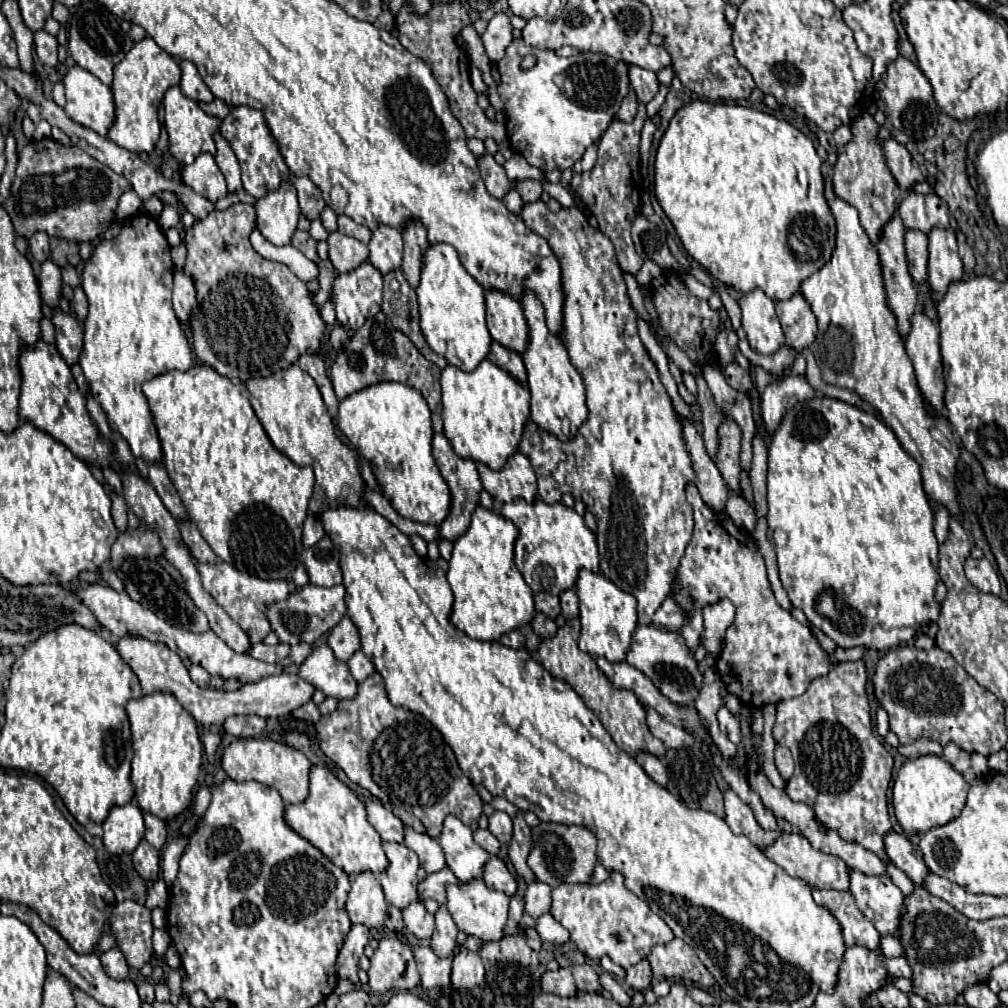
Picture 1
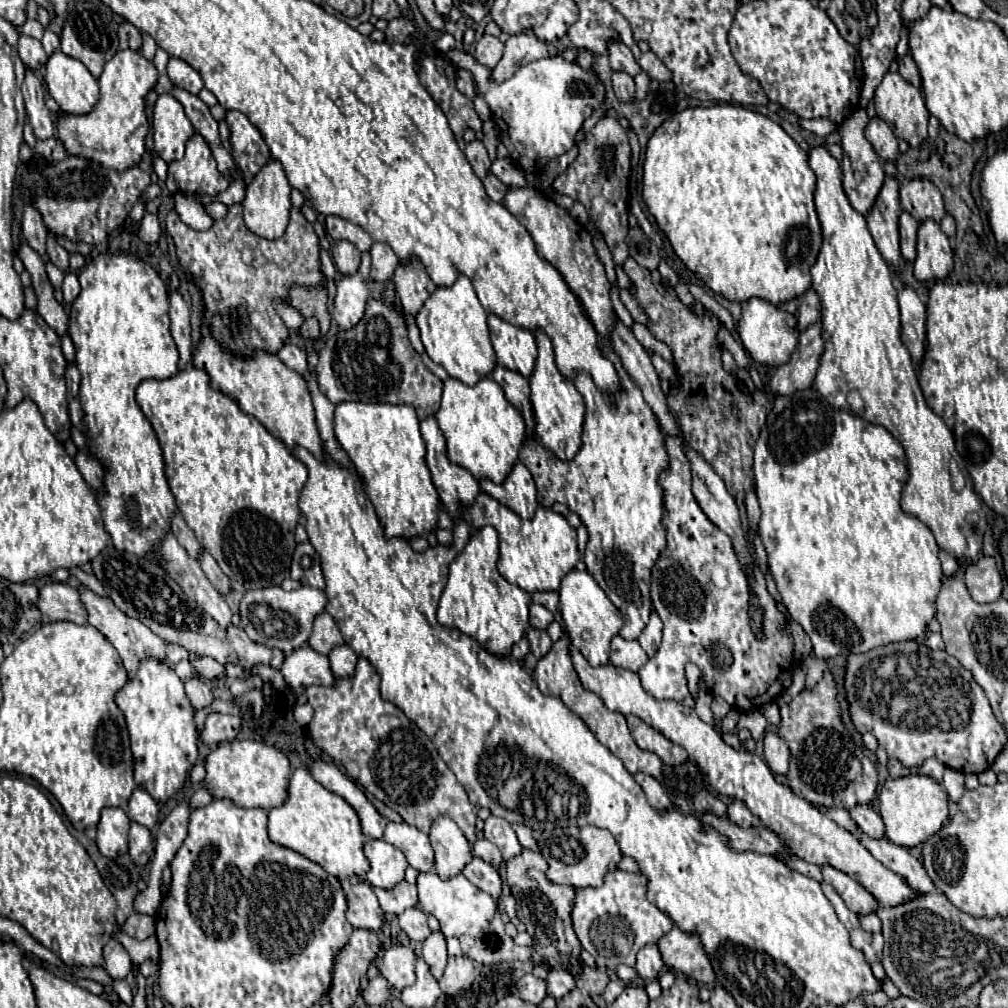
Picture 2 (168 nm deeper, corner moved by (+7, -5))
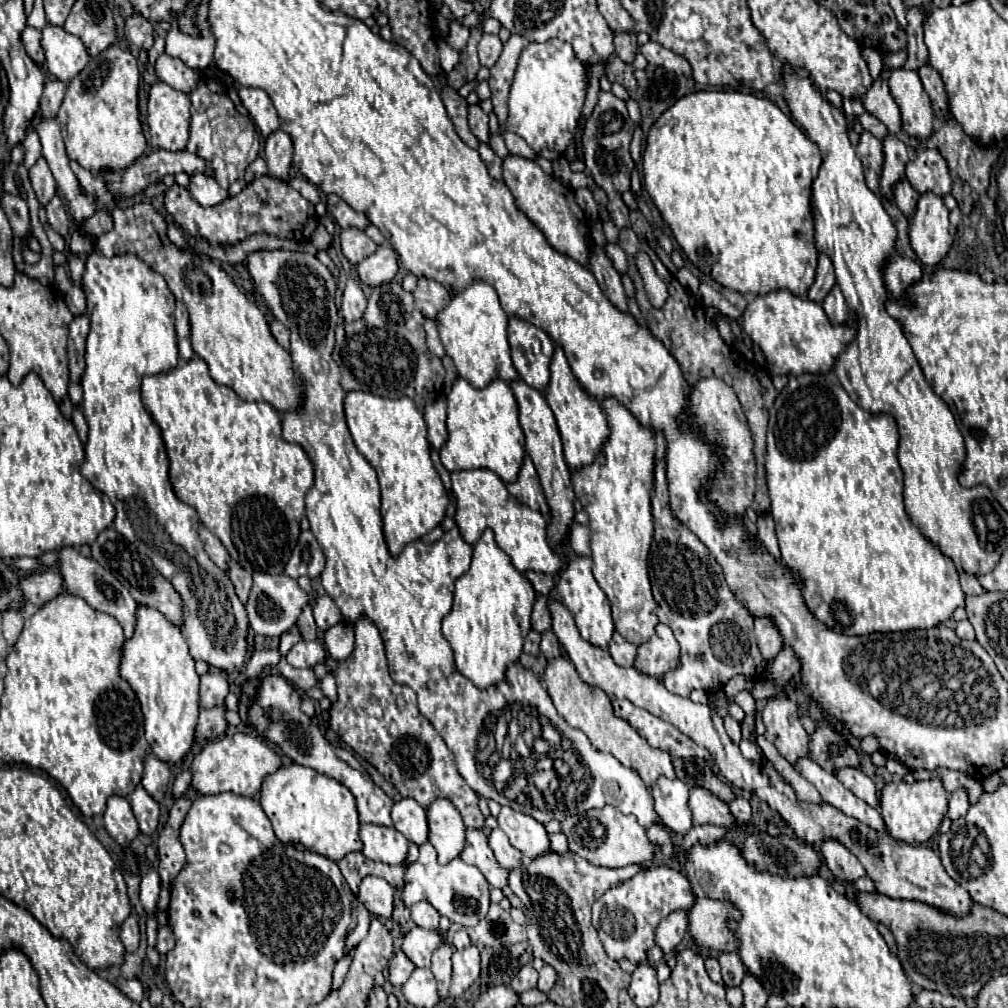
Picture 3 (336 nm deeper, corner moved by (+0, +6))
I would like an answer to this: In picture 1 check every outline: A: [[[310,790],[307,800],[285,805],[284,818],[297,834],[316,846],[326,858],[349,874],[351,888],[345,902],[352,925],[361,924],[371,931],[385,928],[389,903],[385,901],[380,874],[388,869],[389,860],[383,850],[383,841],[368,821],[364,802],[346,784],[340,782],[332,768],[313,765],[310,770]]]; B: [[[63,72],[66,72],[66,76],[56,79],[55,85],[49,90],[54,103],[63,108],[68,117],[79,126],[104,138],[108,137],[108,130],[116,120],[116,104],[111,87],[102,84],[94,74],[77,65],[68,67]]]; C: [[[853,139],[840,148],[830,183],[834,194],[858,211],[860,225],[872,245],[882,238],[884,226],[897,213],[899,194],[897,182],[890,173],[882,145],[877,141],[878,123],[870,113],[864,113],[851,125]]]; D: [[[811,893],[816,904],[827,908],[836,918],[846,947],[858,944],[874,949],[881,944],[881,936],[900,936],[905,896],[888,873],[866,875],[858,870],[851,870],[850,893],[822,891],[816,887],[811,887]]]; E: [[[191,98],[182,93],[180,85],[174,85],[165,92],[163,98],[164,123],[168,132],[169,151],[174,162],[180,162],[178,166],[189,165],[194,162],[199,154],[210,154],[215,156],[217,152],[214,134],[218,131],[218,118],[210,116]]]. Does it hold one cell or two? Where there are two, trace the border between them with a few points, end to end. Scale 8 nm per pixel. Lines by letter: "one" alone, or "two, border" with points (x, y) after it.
A: two, border (378, 877), (371, 871), (365, 870), (354, 874), (350, 878)
B: two, border (61, 78), (65, 99), (63, 107)
C: one
D: two, border (850, 892), (857, 907), (871, 921), (881, 935)
E: one

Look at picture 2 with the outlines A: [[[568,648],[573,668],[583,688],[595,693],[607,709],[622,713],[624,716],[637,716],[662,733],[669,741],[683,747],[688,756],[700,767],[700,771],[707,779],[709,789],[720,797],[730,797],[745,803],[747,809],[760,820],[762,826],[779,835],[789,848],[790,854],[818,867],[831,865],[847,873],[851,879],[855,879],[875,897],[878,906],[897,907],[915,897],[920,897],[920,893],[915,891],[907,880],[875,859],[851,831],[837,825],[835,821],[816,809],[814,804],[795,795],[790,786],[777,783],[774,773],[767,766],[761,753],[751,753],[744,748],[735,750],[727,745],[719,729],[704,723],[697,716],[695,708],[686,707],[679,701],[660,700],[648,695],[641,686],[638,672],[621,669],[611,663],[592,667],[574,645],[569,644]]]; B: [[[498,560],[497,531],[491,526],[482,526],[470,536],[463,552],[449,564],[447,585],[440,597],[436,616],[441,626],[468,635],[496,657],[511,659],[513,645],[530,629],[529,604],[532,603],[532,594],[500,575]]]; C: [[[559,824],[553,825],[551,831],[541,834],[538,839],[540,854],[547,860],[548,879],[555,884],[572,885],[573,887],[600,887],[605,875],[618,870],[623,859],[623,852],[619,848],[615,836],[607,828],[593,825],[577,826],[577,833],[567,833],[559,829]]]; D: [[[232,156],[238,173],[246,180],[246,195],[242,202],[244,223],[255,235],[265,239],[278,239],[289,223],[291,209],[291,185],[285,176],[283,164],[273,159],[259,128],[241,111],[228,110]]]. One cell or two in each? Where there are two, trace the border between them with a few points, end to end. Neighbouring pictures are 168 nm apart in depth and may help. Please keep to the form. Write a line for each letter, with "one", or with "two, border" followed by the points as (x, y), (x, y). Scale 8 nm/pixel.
A: one
B: one
C: one
D: two, border (271, 158), (259, 168), (247, 185)

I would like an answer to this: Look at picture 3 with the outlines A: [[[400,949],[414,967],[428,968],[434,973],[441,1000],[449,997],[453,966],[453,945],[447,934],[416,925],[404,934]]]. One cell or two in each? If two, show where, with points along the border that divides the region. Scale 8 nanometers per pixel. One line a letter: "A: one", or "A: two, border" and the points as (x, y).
A: two, border (448, 939), (442, 941), (431, 953), (429, 968)

